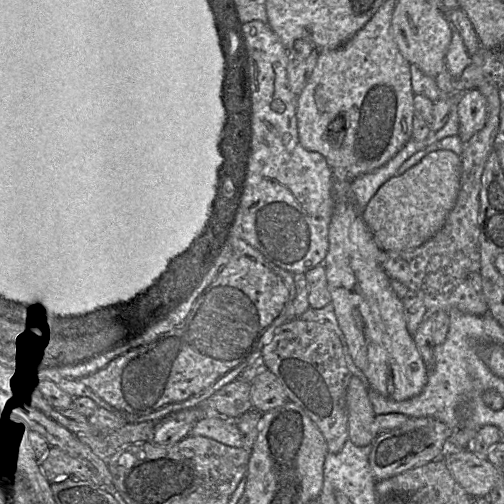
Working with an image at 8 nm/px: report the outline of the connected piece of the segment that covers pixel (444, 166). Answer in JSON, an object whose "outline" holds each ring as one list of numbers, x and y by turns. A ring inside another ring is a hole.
{"outline":[[433,151,379,188,362,217,382,251,408,251,435,236,455,206,461,186,461,167,461,158,454,152]]}

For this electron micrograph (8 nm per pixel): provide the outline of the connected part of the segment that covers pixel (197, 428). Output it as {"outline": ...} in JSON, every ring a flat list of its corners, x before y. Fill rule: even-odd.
{"outline":[[209,415,196,422,189,435,211,438,235,448,243,447,237,421,228,417]]}

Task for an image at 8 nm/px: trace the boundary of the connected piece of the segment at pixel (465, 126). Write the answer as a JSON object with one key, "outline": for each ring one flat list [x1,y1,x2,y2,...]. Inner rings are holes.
{"outline":[[477,89,462,93,457,99,459,132,461,141,466,144,486,123,487,101]]}

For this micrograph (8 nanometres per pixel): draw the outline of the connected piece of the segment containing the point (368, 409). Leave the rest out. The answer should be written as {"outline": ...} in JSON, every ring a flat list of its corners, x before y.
{"outline":[[352,375,346,392,349,440,356,446,372,444,376,435,372,433,375,413,369,399,368,388]]}

